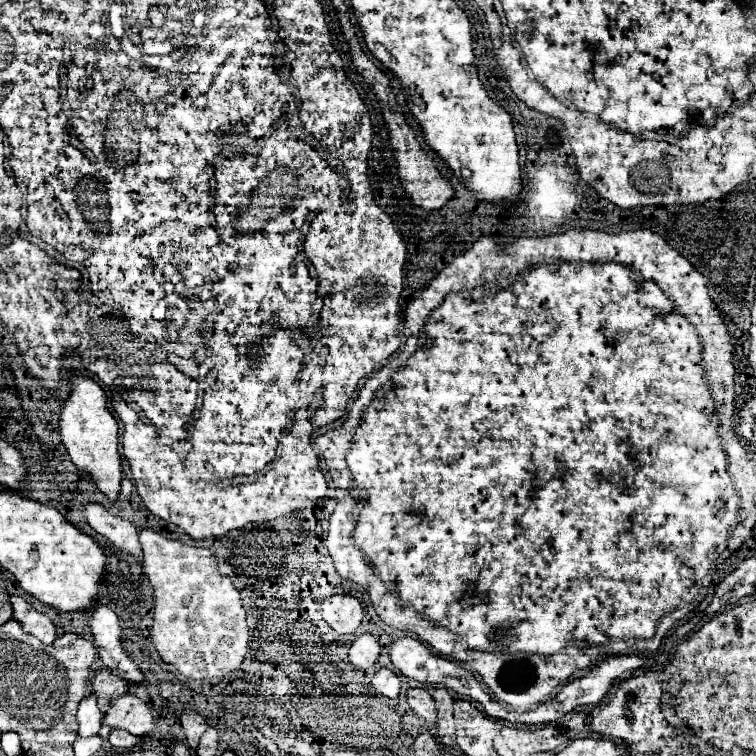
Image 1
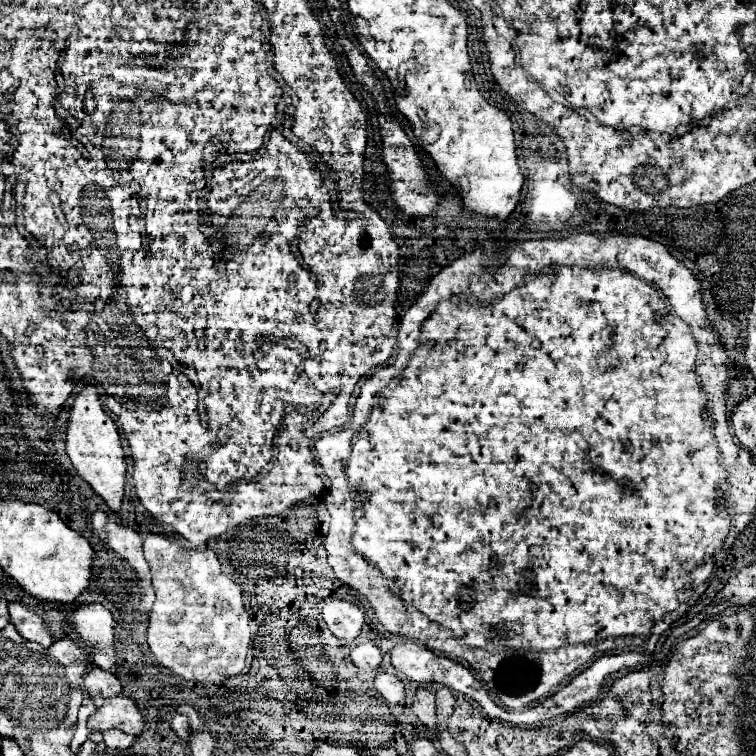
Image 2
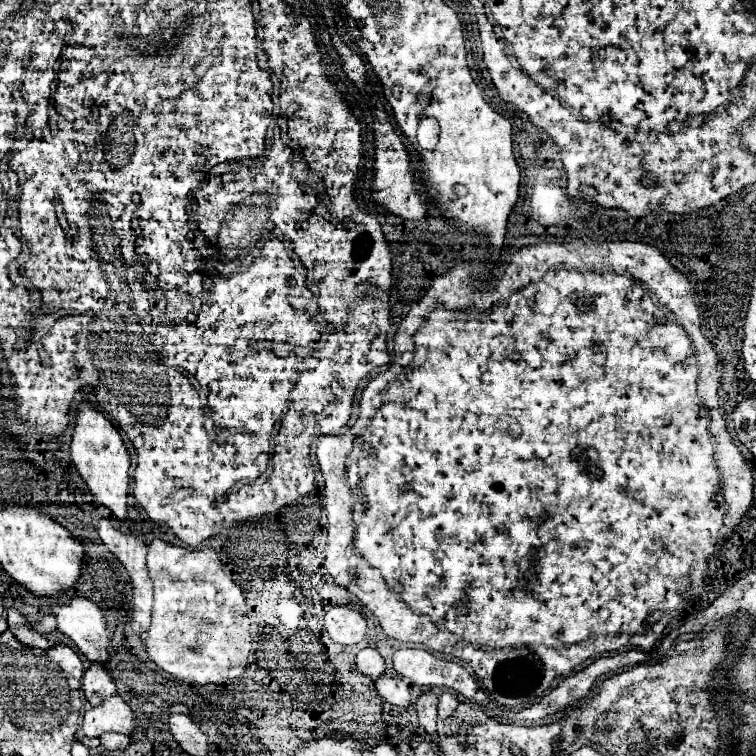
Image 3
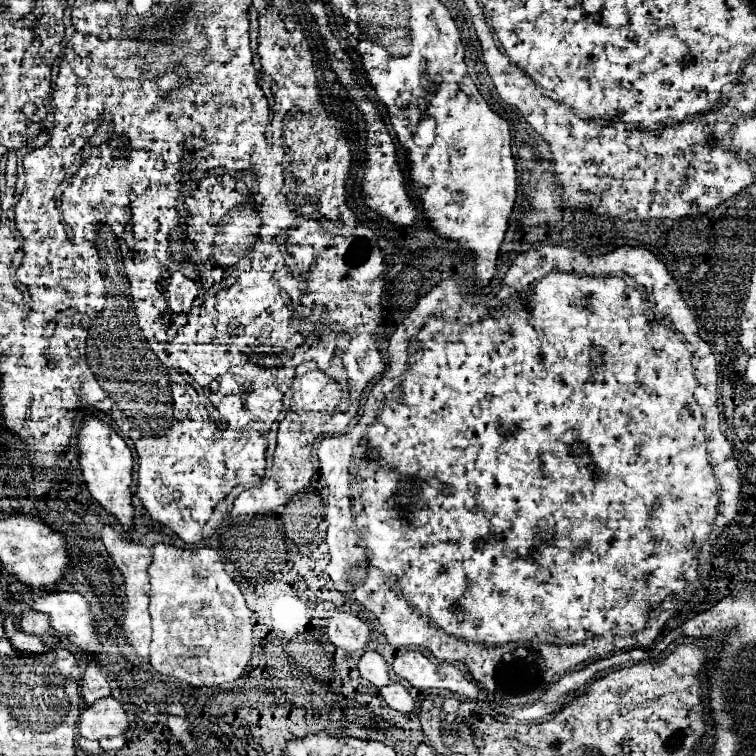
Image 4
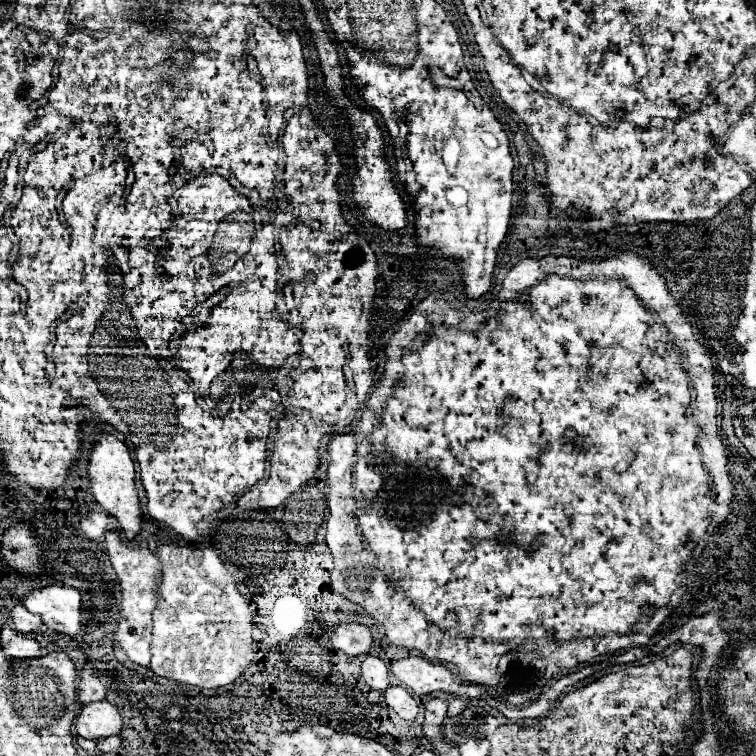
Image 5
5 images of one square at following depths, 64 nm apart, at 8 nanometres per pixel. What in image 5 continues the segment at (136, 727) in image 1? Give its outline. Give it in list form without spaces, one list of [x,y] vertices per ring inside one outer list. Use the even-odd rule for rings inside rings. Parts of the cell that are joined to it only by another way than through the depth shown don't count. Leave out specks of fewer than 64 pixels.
[[[108,700],[82,706],[80,714],[76,716],[76,732],[88,740],[120,734],[122,732],[120,710]]]

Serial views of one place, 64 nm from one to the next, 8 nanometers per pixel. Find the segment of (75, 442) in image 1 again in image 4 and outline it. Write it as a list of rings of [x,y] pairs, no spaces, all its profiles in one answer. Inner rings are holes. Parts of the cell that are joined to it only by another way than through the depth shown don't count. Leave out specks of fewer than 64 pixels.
[[[86,414],[82,420],[82,428],[78,432],[78,464],[84,476],[84,482],[96,502],[100,502],[116,520],[128,530],[132,526],[132,452],[126,442],[116,434],[112,426],[108,426],[102,418],[94,414]]]

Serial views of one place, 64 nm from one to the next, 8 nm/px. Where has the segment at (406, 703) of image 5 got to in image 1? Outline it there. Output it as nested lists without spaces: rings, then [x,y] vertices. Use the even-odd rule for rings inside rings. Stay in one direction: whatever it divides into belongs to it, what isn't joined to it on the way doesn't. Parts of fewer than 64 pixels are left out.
[[[380,668],[372,676],[372,687],[383,696],[392,696],[392,698],[400,696],[400,686],[402,686],[400,676],[388,668]]]

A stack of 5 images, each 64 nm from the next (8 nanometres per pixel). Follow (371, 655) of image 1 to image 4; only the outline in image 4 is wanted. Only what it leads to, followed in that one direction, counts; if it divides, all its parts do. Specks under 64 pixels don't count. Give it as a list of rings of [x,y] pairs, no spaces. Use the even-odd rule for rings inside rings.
[[[376,650],[362,652],[362,656],[358,660],[358,670],[360,670],[360,674],[368,682],[372,682],[378,688],[384,686],[384,684],[390,684],[390,676],[388,676],[386,662],[384,662],[384,658]]]

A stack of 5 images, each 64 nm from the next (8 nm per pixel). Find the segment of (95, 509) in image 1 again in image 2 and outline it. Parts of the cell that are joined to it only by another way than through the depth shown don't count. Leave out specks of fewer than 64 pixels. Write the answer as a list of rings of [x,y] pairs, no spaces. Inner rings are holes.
[[[96,510],[92,514],[92,528],[112,550],[116,550],[122,558],[126,558],[132,564],[132,568],[138,572],[140,586],[144,592],[140,610],[148,614],[154,604],[154,592],[152,592],[152,584],[150,584],[150,568],[142,554],[142,536],[136,530],[132,530],[130,526],[114,522],[102,510]]]

